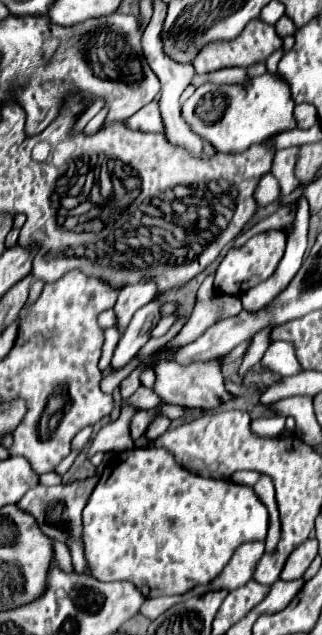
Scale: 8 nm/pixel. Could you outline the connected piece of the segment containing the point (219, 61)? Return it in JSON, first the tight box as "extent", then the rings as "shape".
{"extent":[191,20,283,74],"shape":[[[251,20],[235,40],[211,42],[203,46],[203,50],[199,52],[199,56],[195,56],[195,62],[191,64],[197,74],[207,74],[229,66],[247,68],[259,60],[265,60],[281,46],[283,40],[277,36],[271,24]]]}

